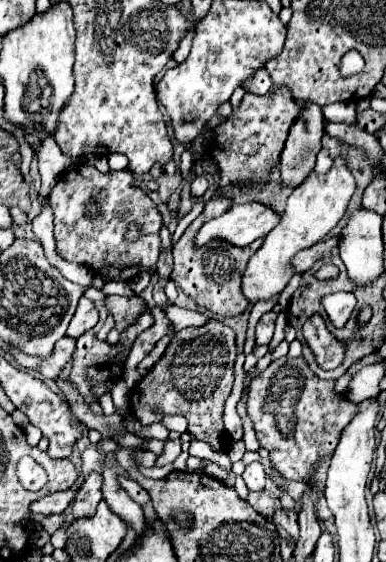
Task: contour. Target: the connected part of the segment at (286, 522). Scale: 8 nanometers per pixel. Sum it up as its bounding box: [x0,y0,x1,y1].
[273,509,299,543]

